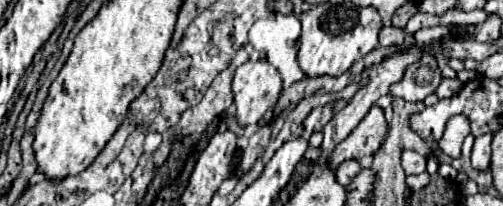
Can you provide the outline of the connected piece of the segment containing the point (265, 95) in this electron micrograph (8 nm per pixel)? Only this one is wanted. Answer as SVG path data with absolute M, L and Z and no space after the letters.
M266 60L246 62L234 74L232 92L238 124L260 124L264 114L272 110L280 98L282 78Z

